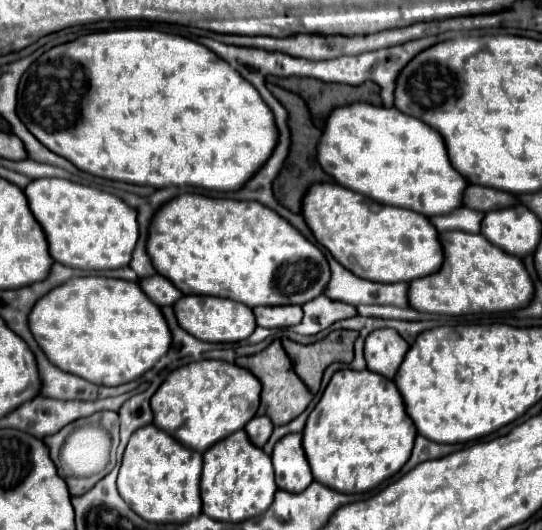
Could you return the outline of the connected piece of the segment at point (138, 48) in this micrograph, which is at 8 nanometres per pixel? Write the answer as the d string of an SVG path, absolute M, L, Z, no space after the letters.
M124 28L122 30L98 31L94 34L80 36L72 42L60 44L44 52L22 76L18 88L18 116L26 124L26 128L52 152L70 160L78 170L102 176L108 180L120 180L128 184L144 184L154 188L168 188L168 186L200 186L208 190L224 190L236 192L258 172L260 166L272 156L278 144L278 128L272 110L260 98L258 90L248 82L242 80L240 72L234 70L226 60L210 52L206 46L176 34L166 34L153 28Z

